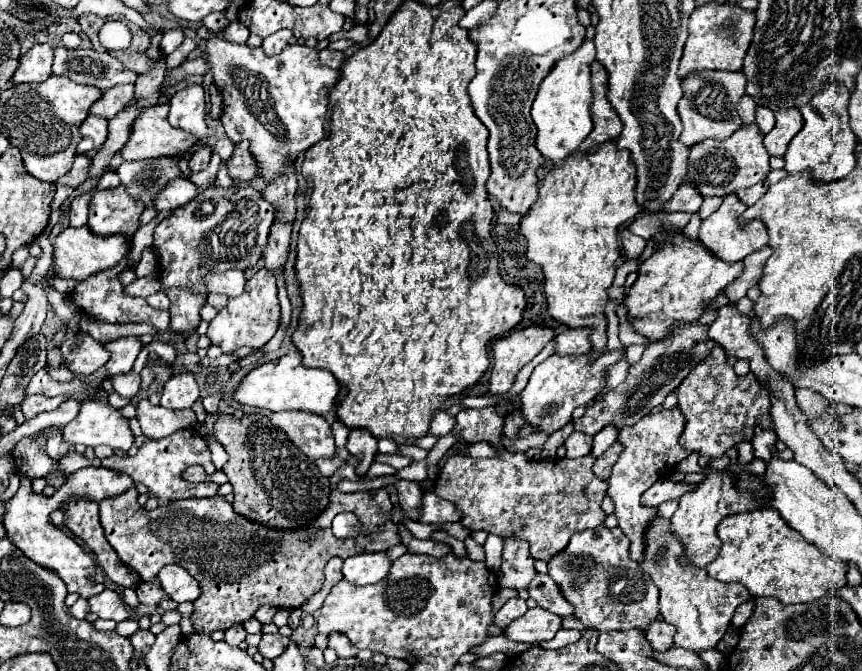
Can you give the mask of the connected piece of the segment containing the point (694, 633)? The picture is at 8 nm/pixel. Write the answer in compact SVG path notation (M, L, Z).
M660 514L650 522L644 532L644 558L640 568L650 574L652 582L660 588L660 616L676 626L674 646L698 652L714 648L726 628L730 626L730 618L734 610L750 600L750 592L736 582L718 582L708 576L708 572L692 562L682 562L684 544L676 540L676 534L670 532L670 520Z

